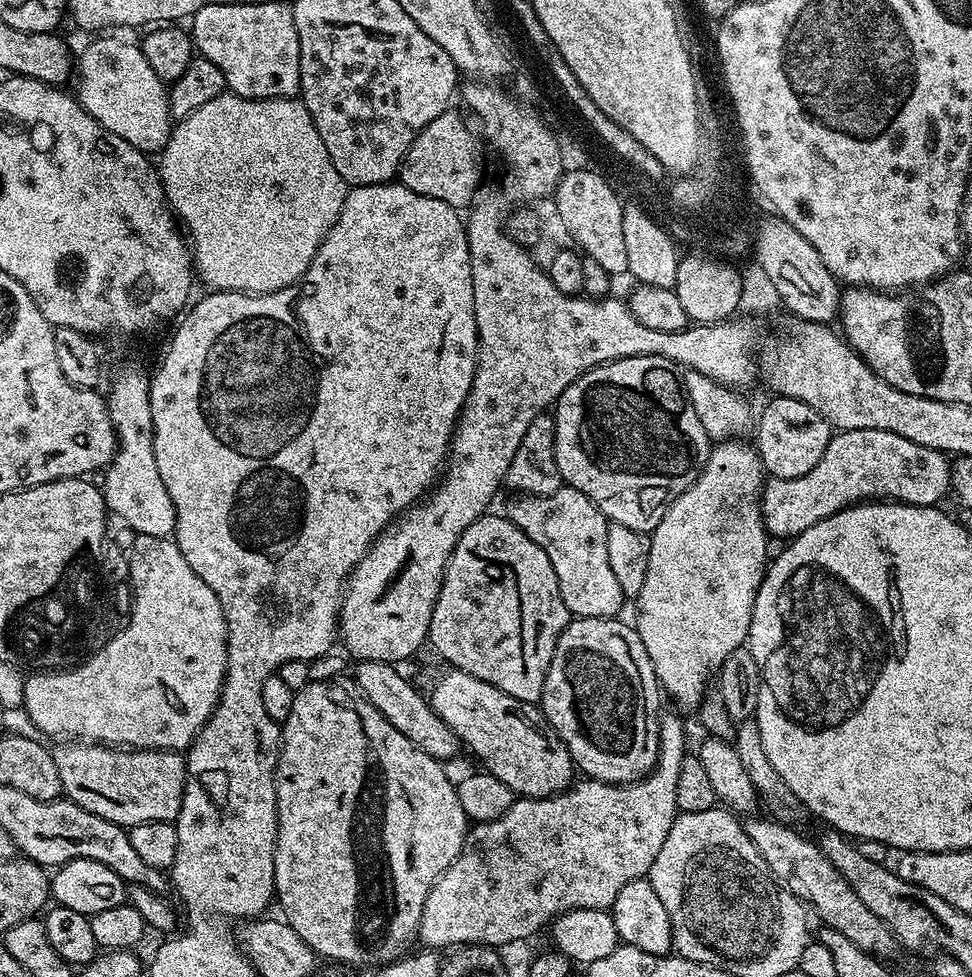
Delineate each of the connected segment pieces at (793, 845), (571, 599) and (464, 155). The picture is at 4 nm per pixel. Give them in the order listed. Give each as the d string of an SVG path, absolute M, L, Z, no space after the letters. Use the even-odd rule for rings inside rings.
M748 818L743 821L744 829L754 842L758 854L762 854L766 866L772 871L772 877L790 894L798 897L801 904L807 906L813 913L816 911L820 915L819 923L821 925L838 930L838 934L846 934L846 938L850 938L850 942L854 942L854 946L866 950L874 957L886 958L884 956L890 955L894 950L897 951L898 945L890 929L881 920L874 918L874 914L870 914L870 910L866 910L862 898L858 898L858 894L854 894L854 890L850 890L850 882L846 882L846 878L842 878L842 874L838 874L838 870L834 870L834 862L830 862L830 858L826 858L826 854L822 854L820 845L815 839L807 840L806 837L799 836L794 829L787 828L786 825L779 824L776 820L752 819L756 818Z
M562 486L549 496L515 497L516 501L506 509L506 515L530 542L538 542L558 574L558 590L562 590L562 602L566 602L573 617L621 615L620 607L626 604L622 586L610 570L610 558L606 554L606 530L610 521L578 490Z
M449 110L438 114L414 138L408 151L404 153L404 163L398 173L399 183L406 185L414 194L426 194L426 198L438 198L450 207L464 210L475 201L481 191L480 184L480 144L472 137L468 128L460 128L460 120Z

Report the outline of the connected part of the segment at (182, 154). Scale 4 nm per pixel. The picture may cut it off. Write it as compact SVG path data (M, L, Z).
M223 91L220 96L212 98L204 106L198 106L188 116L181 119L172 129L172 136L168 145L158 156L158 171L160 182L164 185L164 194L168 198L168 205L178 217L179 223L186 229L190 237L190 251L194 272L209 285L212 290L222 292L277 292L286 286L295 284L312 261L312 255L324 241L324 235L334 226L338 214L342 210L344 195L348 193L349 185L344 183L342 174L334 170L334 162L330 162L330 154L326 154L326 142L322 142L322 134L314 127L314 118L306 110L306 106L299 99L285 98L282 100L251 100L236 96L233 92Z

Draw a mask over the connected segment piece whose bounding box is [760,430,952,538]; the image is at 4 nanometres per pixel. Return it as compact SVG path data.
M840 430L826 446L826 454L802 478L769 479L760 494L760 517L769 537L791 538L810 530L844 508L887 498L892 502L930 508L939 505L952 486L949 457L930 446L918 446L890 430Z

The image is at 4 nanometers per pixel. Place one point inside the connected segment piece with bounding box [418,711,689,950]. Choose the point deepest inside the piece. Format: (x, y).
(547, 856)

